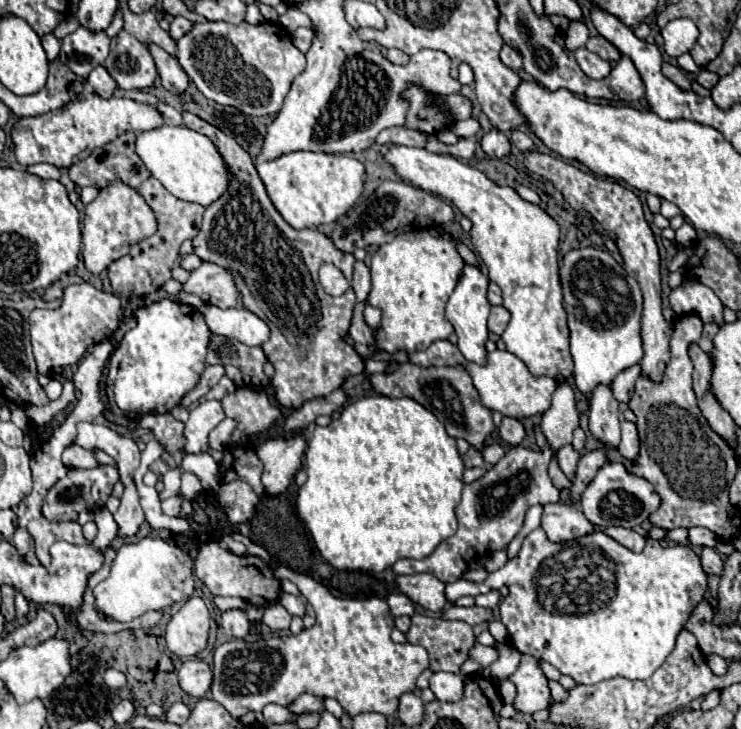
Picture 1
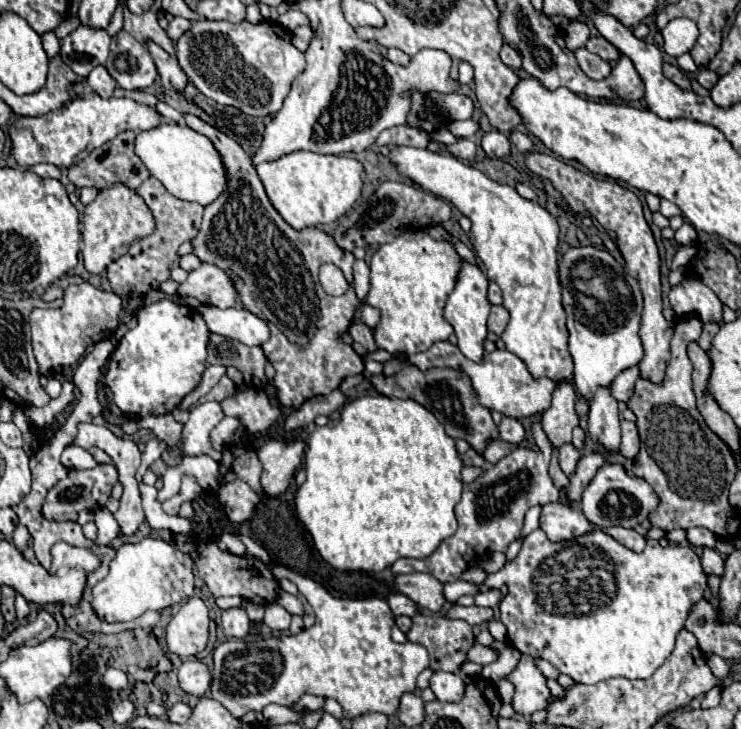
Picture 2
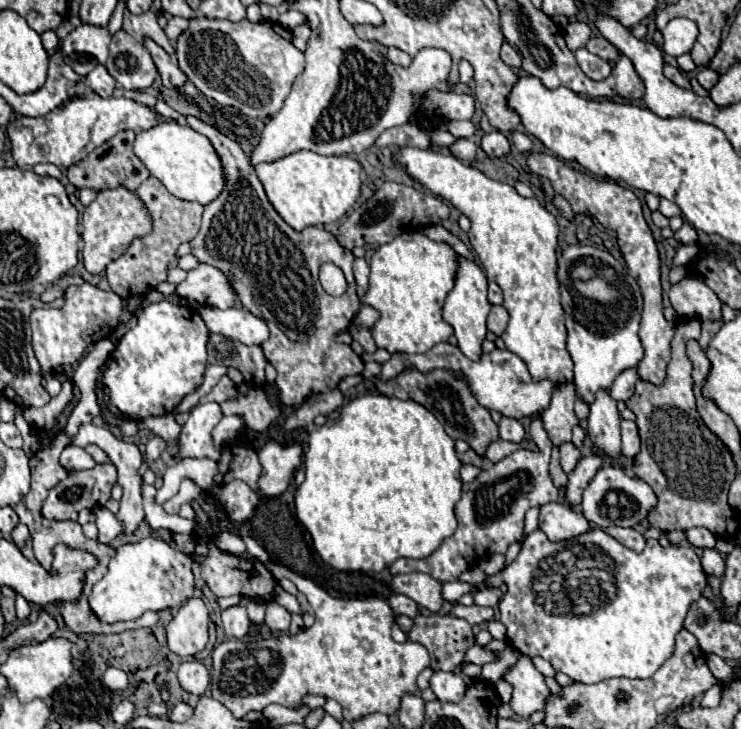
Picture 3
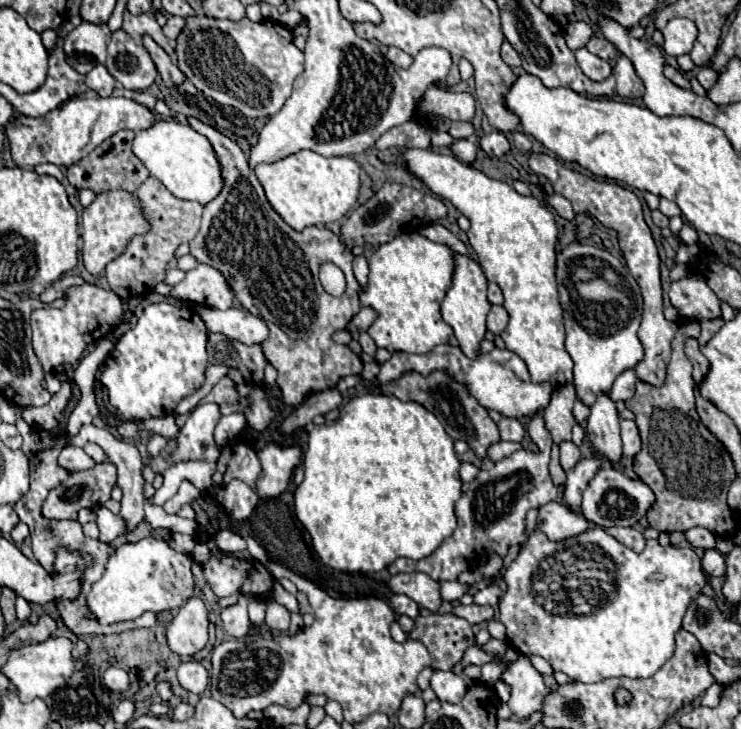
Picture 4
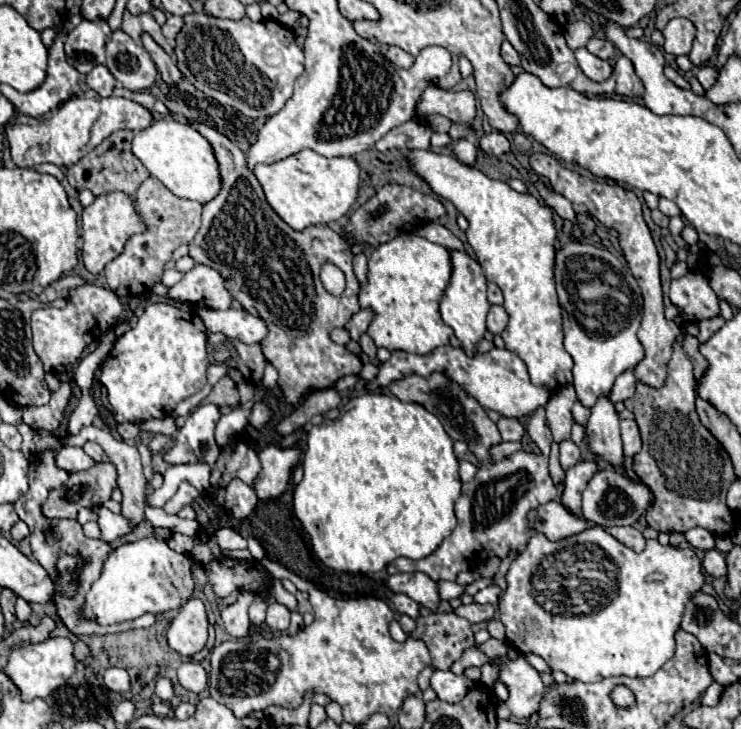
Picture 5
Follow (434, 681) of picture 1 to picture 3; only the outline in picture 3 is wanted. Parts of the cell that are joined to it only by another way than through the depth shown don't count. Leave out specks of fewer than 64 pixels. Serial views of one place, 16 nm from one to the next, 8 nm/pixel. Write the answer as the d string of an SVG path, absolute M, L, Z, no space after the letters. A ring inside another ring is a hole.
M434 672L430 678L430 688L438 696L440 702L460 702L466 694L468 680L464 676L458 676L454 672Z

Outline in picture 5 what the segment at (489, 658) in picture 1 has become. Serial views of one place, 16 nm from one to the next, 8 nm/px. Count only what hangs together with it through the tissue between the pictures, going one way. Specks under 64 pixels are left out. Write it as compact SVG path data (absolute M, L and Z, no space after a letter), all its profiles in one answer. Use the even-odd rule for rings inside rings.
M468 648L468 652L462 652L462 656L450 666L450 670L454 672L454 674L462 674L466 668L470 668L470 666L482 666L482 664L486 664L488 662L488 656L484 656L480 650L476 650L476 648Z

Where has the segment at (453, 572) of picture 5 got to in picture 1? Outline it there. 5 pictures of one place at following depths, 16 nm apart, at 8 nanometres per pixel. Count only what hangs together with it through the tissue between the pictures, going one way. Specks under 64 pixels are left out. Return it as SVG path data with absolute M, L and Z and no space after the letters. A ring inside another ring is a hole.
M522 446L512 448L498 464L488 466L488 472L474 480L472 484L464 484L462 500L456 506L458 530L452 538L444 540L428 558L422 560L398 560L392 570L394 574L414 574L428 572L442 582L456 582L460 574L460 558L464 562L476 560L476 556L486 556L496 550L506 550L506 546L514 540L524 524L524 514L534 504L558 502L560 492L554 488L548 476L550 458L542 452L534 452Z

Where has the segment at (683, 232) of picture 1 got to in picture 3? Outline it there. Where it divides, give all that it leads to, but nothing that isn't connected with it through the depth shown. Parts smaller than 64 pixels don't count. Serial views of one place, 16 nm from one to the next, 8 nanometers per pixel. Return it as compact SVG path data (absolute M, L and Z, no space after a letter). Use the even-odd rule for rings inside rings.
M684 222L684 226L676 232L676 240L678 242L682 242L682 244L696 244L698 242L698 234L696 234L696 230L688 224L688 222Z

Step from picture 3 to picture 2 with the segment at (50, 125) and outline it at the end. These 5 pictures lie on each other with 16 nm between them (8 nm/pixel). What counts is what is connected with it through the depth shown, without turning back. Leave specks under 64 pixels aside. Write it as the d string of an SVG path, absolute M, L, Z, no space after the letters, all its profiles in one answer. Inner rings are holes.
M90 92L82 98L70 100L66 106L48 112L38 118L26 118L20 116L10 126L10 140L12 140L12 154L18 162L18 166L34 166L40 162L50 162L56 166L72 166L86 158L94 148L102 146L104 142L112 140L116 134L124 130L150 130L154 126L162 124L162 116L146 106L138 104L128 98L100 98L98 94Z

